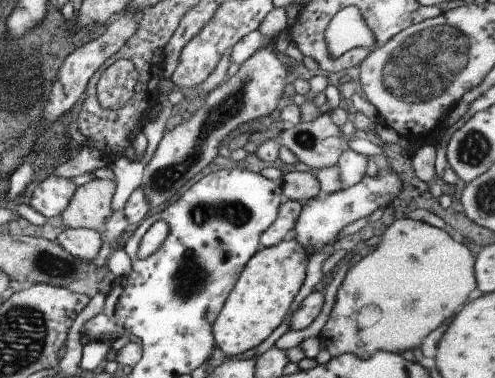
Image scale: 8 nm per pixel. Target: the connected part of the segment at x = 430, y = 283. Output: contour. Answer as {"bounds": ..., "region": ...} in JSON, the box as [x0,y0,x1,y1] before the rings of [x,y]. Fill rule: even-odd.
{"bounds":[318,219,476,358],"region":[[[414,219],[394,220],[385,233],[382,241],[369,251],[352,267],[345,268],[336,283],[336,297],[328,321],[318,335],[319,345],[333,357],[342,353],[354,353],[366,358],[374,351],[404,353],[406,349],[420,347],[424,337],[450,319],[460,307],[468,301],[470,293],[476,289],[474,274],[474,255],[466,245],[454,241],[444,229],[432,227],[428,223]]]}

